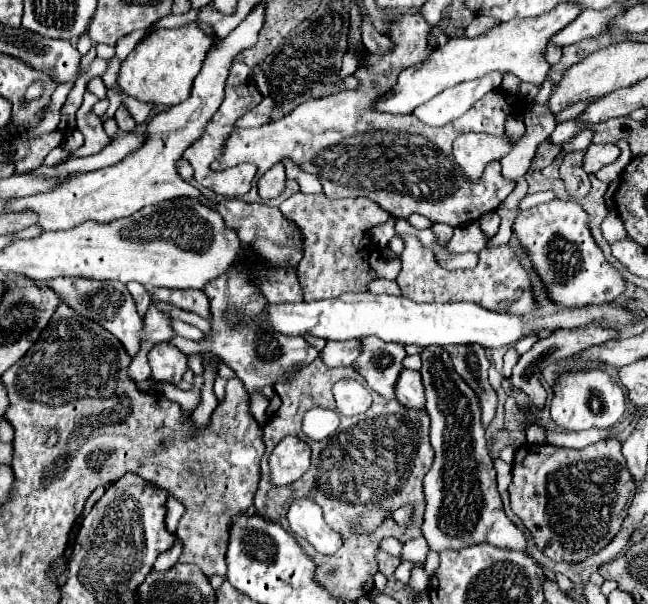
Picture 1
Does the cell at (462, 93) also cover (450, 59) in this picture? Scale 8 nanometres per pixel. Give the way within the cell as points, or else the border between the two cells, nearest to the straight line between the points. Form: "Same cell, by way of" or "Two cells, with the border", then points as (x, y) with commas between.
Two cells, with the border (414, 113), (421, 104), (428, 102), (439, 92), (456, 86), (461, 82), (482, 78), (485, 74), (494, 71), (502, 72), (504, 75)

